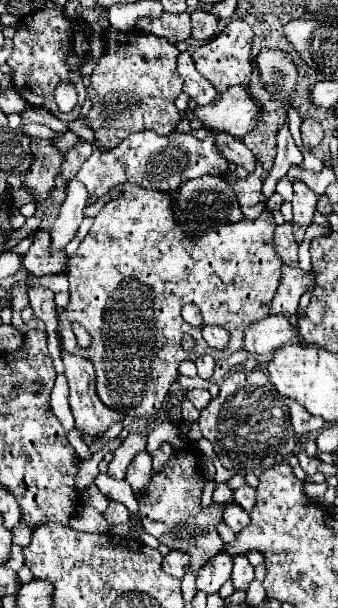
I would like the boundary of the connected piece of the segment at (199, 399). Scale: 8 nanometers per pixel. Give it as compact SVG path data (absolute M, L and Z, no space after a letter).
M190 389L190 391L186 393L186 397L192 401L192 405L194 405L196 409L204 409L204 407L208 405L208 401L212 399L206 389Z

